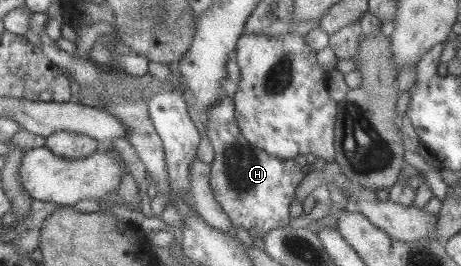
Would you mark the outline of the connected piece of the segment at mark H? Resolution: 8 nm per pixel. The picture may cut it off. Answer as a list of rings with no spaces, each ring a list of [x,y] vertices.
[[[220,95],[219,99],[205,110],[205,132],[213,148],[213,160],[209,164],[209,187],[214,200],[220,205],[230,222],[230,231],[235,233],[237,228],[248,231],[252,239],[264,237],[272,229],[294,223],[288,216],[288,208],[293,200],[294,188],[304,178],[306,171],[296,164],[294,159],[278,159],[266,154],[256,145],[250,144],[240,134],[237,120],[234,116],[233,100],[227,95]]]

